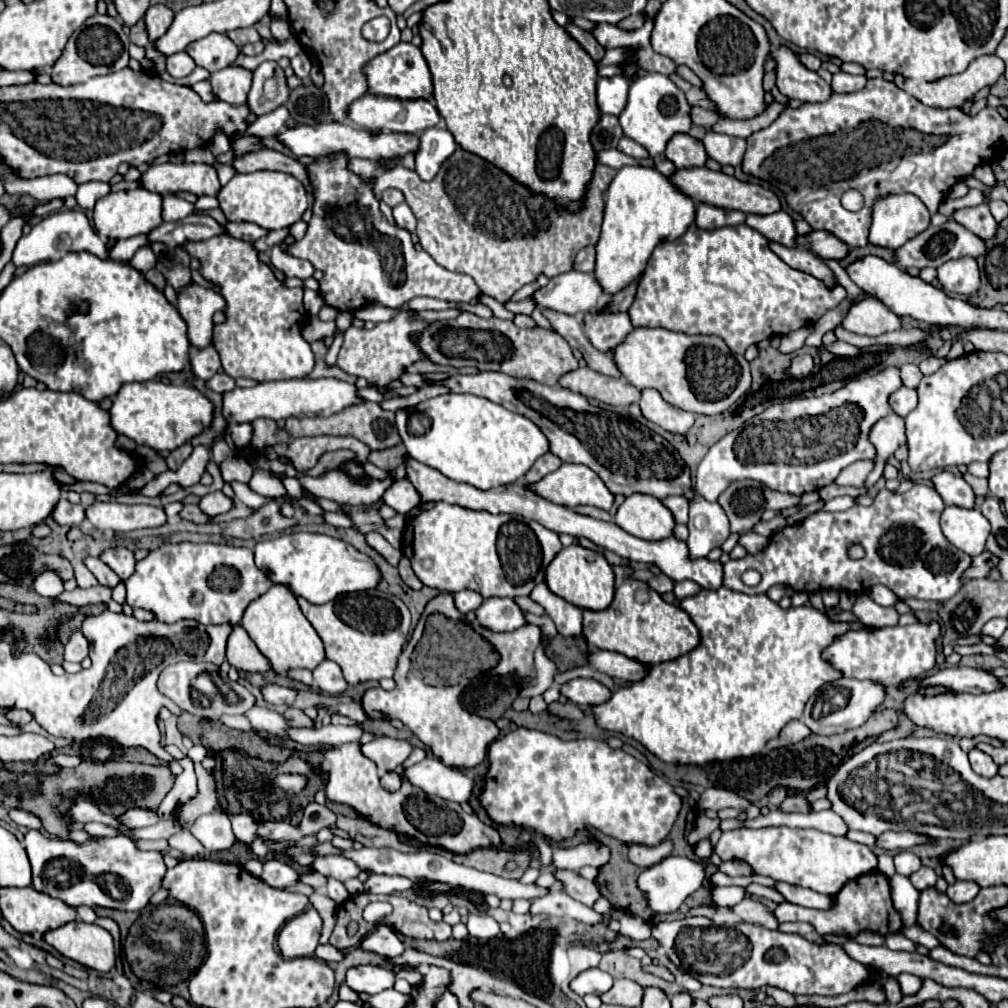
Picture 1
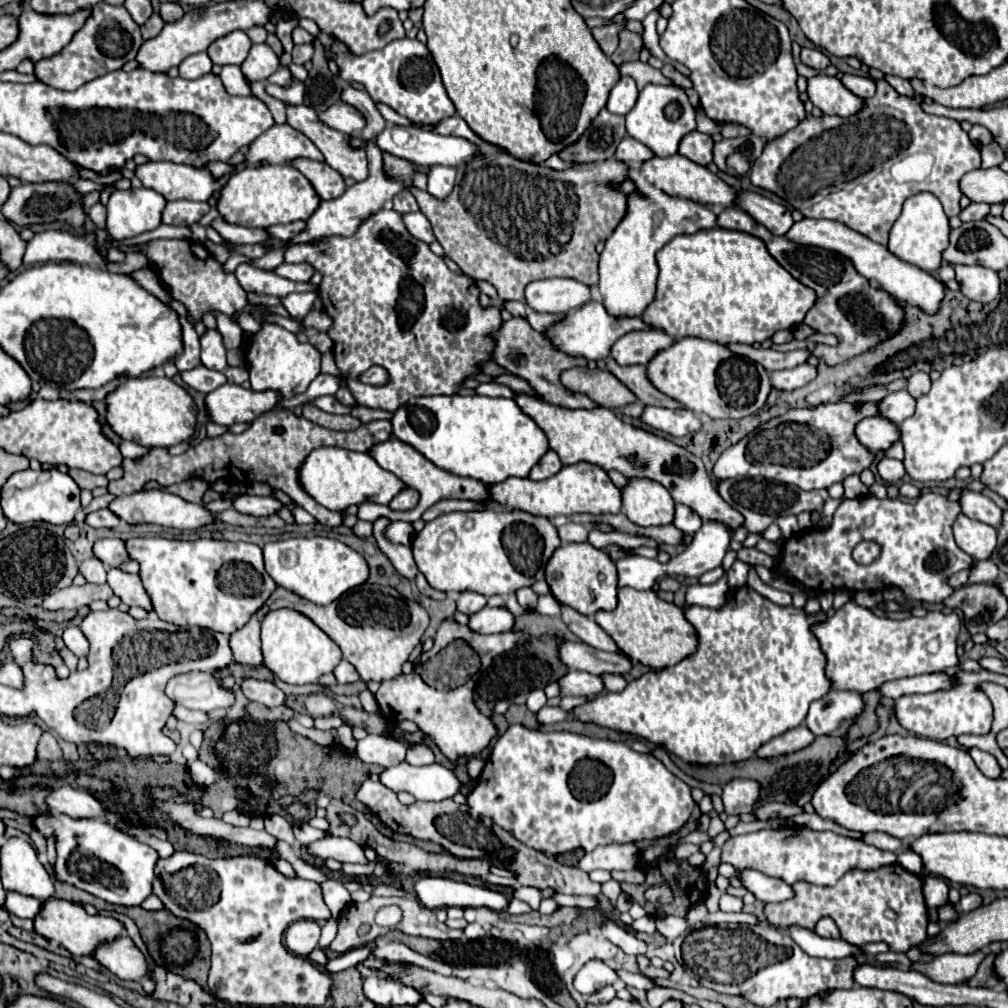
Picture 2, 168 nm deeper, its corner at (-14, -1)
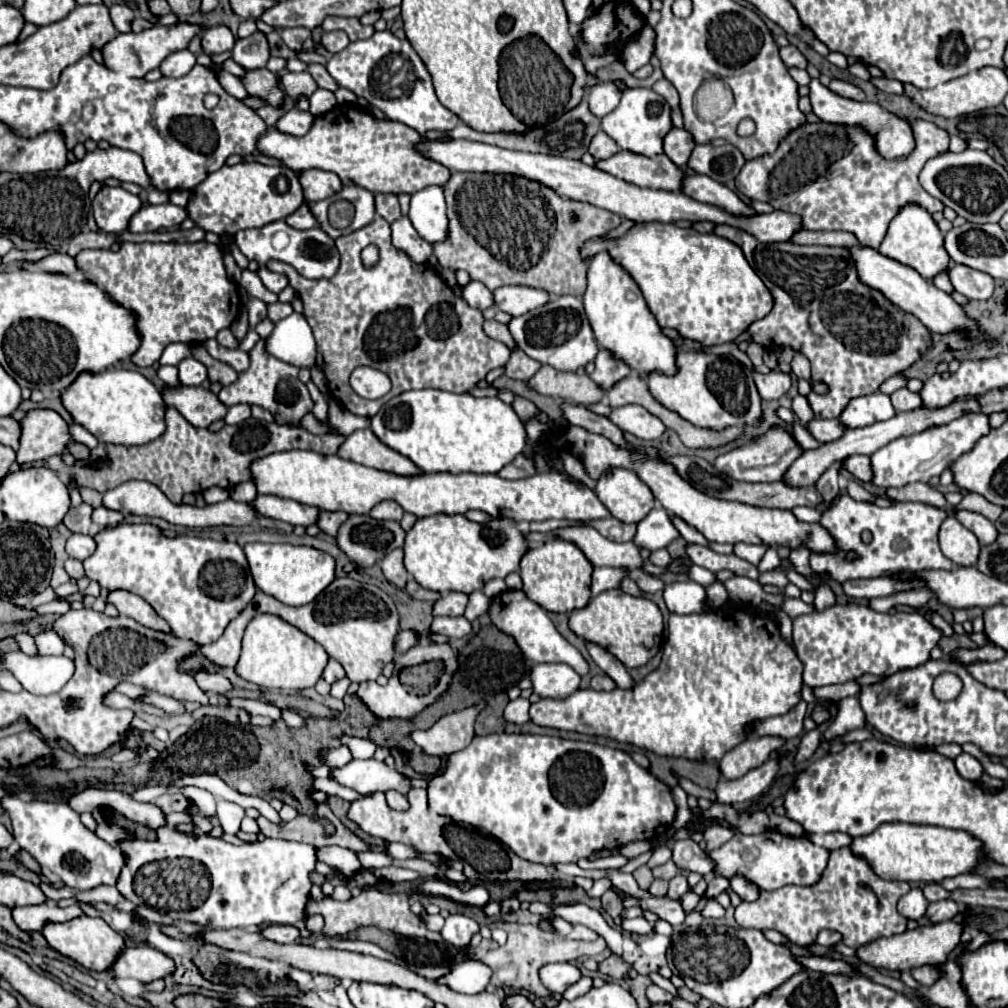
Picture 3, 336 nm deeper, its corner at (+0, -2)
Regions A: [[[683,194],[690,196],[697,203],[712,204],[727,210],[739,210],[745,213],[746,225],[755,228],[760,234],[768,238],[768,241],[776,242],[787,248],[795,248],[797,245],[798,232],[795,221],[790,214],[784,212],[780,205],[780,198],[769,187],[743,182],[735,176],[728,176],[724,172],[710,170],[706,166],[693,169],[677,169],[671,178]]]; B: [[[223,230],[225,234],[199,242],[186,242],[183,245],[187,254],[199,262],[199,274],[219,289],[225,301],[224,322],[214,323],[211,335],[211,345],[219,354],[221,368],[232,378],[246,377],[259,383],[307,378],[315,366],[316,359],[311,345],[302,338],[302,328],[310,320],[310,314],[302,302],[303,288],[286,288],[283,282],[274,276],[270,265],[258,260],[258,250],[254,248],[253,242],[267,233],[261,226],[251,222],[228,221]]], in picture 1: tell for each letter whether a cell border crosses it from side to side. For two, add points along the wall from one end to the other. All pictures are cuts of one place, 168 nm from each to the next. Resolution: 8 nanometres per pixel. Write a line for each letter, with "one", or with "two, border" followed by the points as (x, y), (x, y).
A: two, border (782, 210), (780, 209), (765, 215), (755, 213), (747, 213), (745, 215)
B: two, border (225, 234), (227, 233), (232, 237), (245, 239), (252, 243)

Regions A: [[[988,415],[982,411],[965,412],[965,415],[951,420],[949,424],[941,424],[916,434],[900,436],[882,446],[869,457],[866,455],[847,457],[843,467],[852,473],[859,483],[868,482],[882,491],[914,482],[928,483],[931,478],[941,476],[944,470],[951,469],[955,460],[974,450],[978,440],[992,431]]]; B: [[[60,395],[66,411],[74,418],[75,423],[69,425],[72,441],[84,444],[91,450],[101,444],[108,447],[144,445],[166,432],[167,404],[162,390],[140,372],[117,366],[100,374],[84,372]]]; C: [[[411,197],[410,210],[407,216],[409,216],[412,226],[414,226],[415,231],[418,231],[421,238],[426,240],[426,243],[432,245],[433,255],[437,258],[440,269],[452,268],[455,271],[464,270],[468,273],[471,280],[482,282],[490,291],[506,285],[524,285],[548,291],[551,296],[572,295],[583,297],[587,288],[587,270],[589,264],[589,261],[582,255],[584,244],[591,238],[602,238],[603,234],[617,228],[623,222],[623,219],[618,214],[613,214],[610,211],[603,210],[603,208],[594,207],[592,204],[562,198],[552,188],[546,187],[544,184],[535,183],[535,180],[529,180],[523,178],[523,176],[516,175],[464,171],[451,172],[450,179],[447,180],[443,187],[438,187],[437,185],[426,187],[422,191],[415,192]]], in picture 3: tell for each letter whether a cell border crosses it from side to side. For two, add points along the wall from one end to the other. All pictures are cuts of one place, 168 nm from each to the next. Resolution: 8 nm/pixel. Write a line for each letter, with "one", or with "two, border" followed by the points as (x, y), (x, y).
A: two, border (869, 456), (870, 470), (873, 473), (870, 483)
B: two, border (75, 423), (79, 423), (101, 443)
C: two, border (443, 187), (442, 191), (447, 217), (446, 233), (445, 237), (439, 242), (431, 244)

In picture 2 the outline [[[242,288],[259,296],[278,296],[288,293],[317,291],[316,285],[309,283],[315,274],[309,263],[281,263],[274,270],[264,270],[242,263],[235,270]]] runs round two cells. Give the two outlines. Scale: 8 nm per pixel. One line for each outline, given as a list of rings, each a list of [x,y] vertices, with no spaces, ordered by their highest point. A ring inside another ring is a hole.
[[[281,263],[273,270],[280,278],[289,279],[292,282],[309,282],[312,275],[315,274],[312,265],[309,263]]]
[[[242,263],[235,270],[236,277],[242,288],[259,296],[278,296],[288,293],[317,291],[316,285],[309,282],[292,282],[280,278],[273,270],[264,270],[253,265]]]

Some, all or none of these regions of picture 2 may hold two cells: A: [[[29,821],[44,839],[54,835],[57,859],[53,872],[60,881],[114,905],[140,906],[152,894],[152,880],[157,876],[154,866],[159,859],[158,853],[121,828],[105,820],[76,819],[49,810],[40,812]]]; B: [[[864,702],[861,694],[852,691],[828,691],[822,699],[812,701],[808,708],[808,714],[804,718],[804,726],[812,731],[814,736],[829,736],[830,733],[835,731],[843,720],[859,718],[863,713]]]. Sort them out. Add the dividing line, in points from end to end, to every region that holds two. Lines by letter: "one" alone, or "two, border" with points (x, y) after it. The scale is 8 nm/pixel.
A: one
B: one

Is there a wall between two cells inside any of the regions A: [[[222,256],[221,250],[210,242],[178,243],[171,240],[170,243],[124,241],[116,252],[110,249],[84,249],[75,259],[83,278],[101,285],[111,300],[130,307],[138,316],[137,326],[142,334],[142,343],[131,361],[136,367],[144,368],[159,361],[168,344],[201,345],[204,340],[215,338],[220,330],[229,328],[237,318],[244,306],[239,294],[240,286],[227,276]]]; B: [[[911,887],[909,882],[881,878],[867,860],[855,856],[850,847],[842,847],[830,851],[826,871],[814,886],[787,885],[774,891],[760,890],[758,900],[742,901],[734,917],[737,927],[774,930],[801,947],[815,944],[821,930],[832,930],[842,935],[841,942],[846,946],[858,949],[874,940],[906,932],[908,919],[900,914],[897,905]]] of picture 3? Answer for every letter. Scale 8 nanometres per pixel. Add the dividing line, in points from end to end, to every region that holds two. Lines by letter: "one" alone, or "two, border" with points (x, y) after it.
A: one
B: one

